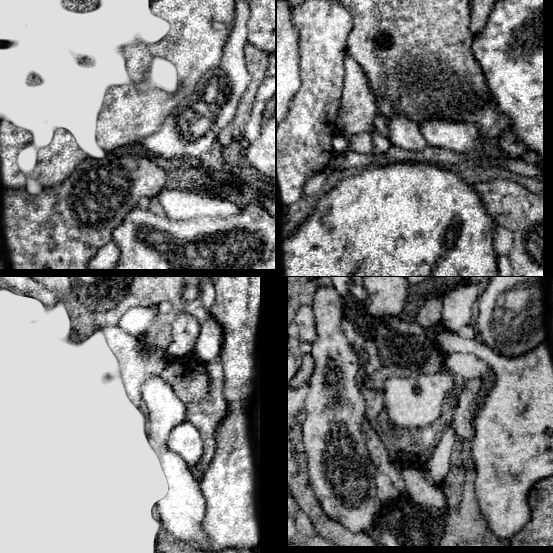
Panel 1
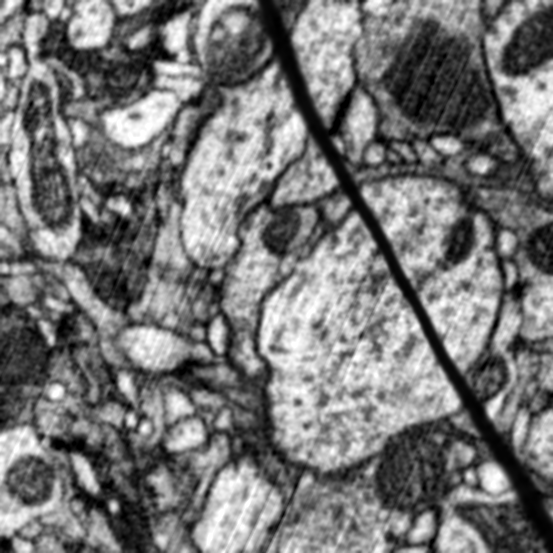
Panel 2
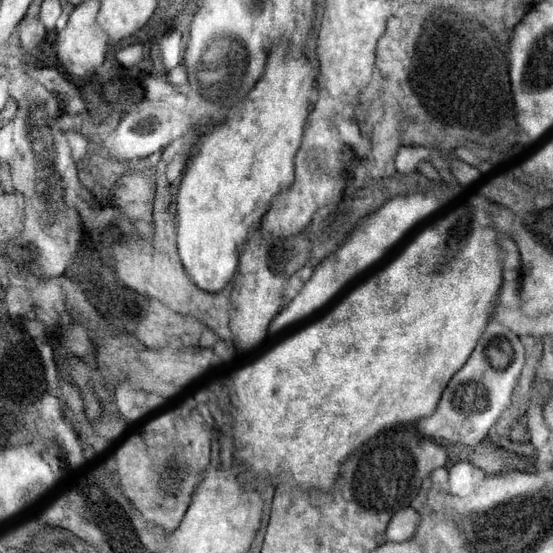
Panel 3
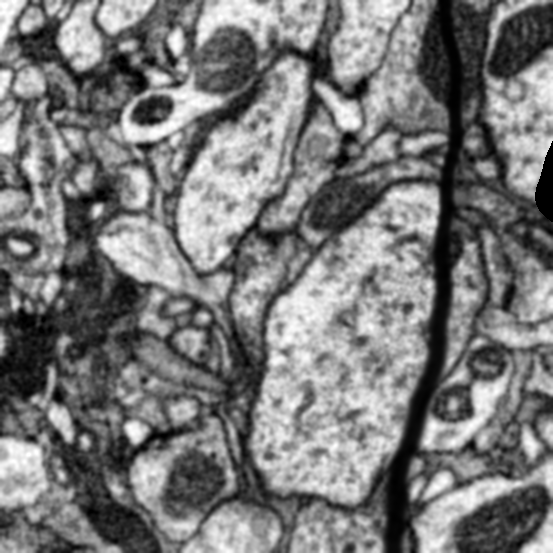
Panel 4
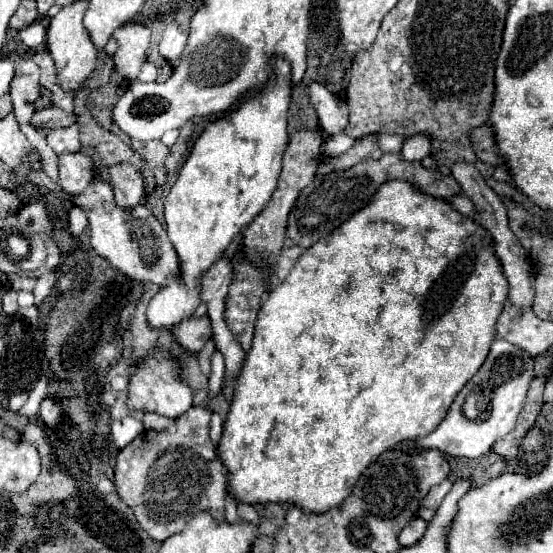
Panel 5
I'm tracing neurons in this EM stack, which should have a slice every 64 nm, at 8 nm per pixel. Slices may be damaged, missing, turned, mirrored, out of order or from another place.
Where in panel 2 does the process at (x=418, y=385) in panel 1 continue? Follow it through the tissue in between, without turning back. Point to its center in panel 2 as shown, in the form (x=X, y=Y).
(x=132, y=127)

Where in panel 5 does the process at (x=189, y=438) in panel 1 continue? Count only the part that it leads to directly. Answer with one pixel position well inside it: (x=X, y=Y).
(x=158, y=389)

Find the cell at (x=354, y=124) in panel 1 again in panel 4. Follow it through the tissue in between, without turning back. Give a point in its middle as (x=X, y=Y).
(x=384, y=150)

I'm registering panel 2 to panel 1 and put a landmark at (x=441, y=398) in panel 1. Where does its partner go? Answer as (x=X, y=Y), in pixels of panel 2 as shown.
(x=151, y=125)

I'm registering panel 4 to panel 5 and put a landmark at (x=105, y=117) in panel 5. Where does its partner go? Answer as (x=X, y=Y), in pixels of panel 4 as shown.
(x=112, y=118)

